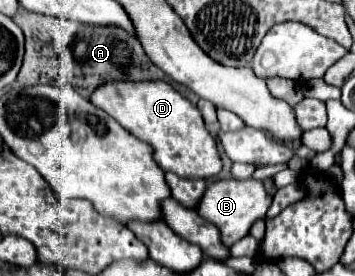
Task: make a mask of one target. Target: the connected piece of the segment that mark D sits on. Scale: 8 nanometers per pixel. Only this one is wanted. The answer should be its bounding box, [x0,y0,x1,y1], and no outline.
[91,81,223,179]

